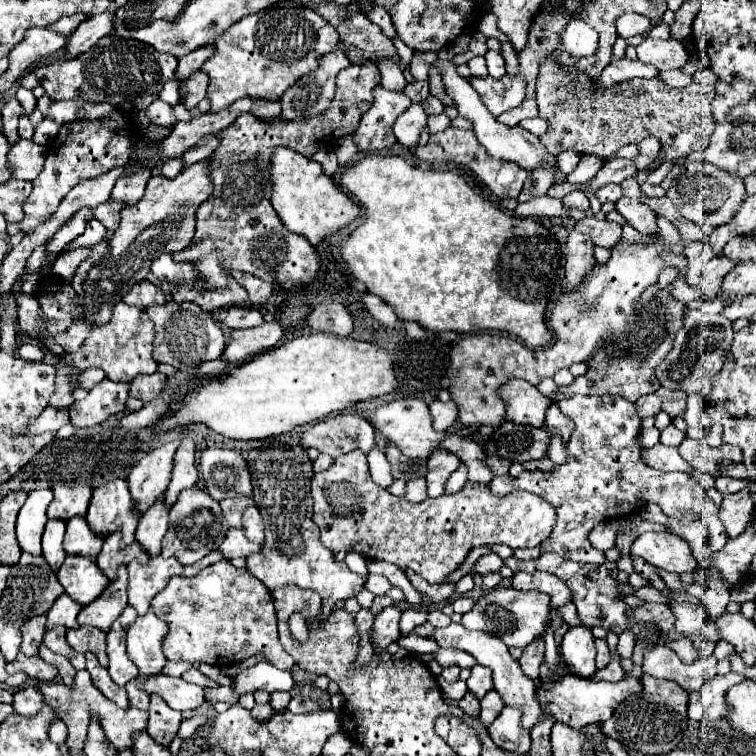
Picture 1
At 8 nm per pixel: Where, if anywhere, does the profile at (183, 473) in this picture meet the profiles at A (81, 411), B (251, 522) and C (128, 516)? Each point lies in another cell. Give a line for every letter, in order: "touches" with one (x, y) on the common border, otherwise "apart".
A: apart
B: apart
C: apart

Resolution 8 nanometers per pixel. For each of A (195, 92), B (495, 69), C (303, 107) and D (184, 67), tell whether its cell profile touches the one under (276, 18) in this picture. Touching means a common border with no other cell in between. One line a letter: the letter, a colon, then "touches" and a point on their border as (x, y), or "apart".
A: touches (208, 81)
B: apart
C: touches (309, 72)
D: touches (210, 57)

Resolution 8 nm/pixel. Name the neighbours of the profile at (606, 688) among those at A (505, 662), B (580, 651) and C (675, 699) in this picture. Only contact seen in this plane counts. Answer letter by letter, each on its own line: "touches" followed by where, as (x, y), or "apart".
A: touches (538, 701)
B: touches (580, 675)
C: touches (620, 703)

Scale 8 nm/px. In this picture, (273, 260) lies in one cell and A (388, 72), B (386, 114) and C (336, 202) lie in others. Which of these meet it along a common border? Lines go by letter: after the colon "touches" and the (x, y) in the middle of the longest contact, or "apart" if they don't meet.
A: touches (378, 70)
B: touches (367, 110)
C: touches (271, 192)

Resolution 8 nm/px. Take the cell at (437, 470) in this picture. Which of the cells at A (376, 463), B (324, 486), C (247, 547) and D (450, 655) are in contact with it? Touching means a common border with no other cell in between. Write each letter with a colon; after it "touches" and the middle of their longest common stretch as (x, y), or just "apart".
A: apart
B: touches (435, 497)
C: apart
D: apart

